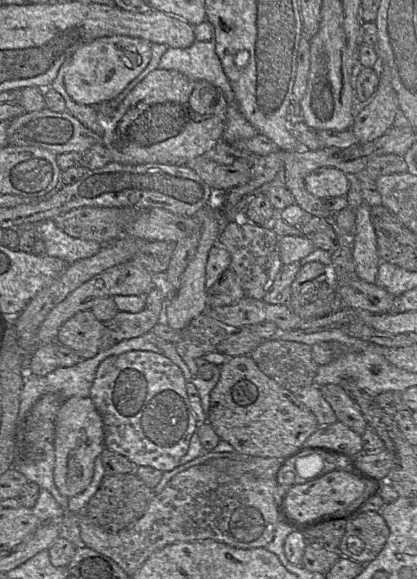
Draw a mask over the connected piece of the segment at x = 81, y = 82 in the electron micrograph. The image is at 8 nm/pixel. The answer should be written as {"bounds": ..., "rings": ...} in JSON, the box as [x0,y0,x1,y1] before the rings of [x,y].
{"bounds":[64,35,151,105],"rings":[[[113,35],[97,38],[81,46],[69,58],[64,75],[68,95],[82,105],[98,105],[113,100],[148,65],[151,44],[137,37]]]}

